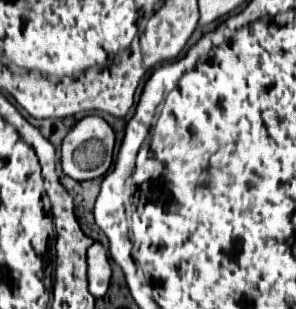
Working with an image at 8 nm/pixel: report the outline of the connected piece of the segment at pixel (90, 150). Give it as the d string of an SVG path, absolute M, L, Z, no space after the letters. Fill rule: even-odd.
M85 116L79 120L73 130L65 136L61 146L61 168L67 176L71 176L77 182L93 180L103 176L111 162L113 162L113 148L115 148L115 132L113 128L101 118L101 116Z

